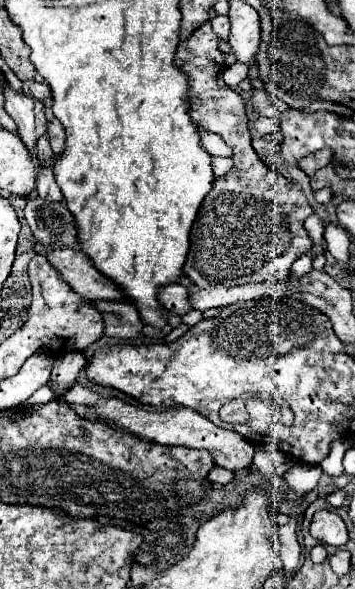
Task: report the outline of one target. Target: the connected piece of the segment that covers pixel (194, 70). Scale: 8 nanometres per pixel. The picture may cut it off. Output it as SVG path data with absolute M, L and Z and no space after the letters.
M211 21L203 23L179 43L175 63L181 63L189 77L193 121L201 129L221 135L233 149L235 163L225 177L215 179L213 189L199 207L183 273L199 287L211 283L229 287L253 281L285 281L293 261L313 245L303 227L303 221L313 213L311 205L299 185L287 181L281 173L267 169L253 151L245 99L223 81L223 71L227 69L225 53L219 49L219 37L215 35Z

